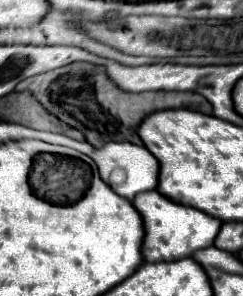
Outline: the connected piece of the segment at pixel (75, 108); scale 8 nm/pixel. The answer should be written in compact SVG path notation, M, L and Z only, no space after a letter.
M70 63L66 67L24 79L20 85L16 85L16 91L30 91L48 113L58 117L62 123L82 131L86 141L92 147L102 147L108 141L128 141L128 143L142 145L136 129L140 121L154 111L186 107L194 111L212 113L212 105L198 93L190 93L190 91L188 93L178 93L178 91L126 93L108 79L102 67L90 65L90 63Z

